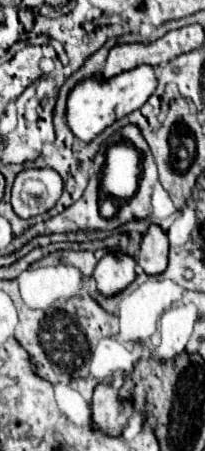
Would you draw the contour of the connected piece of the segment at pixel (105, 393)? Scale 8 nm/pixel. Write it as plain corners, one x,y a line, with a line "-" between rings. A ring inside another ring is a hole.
99,383
93,393
93,423
109,435
119,435
133,413
133,403
129,399
121,401
113,385

